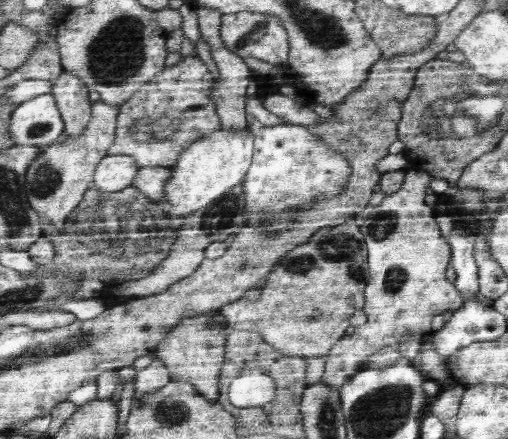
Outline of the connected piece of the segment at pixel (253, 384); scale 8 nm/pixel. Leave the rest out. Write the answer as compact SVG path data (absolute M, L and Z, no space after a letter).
M244 371L233 378L228 388L228 399L239 408L263 406L275 398L276 386L275 380L263 371Z

